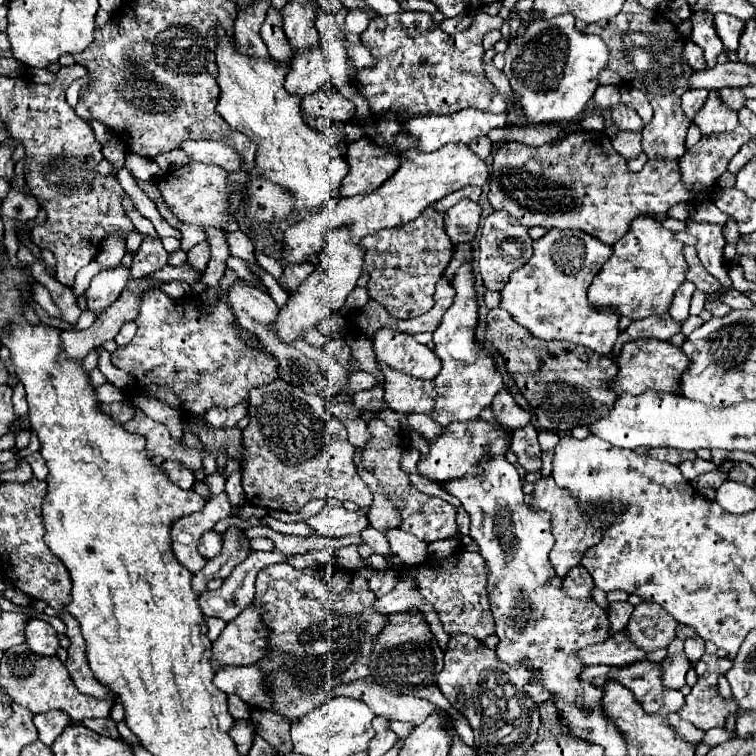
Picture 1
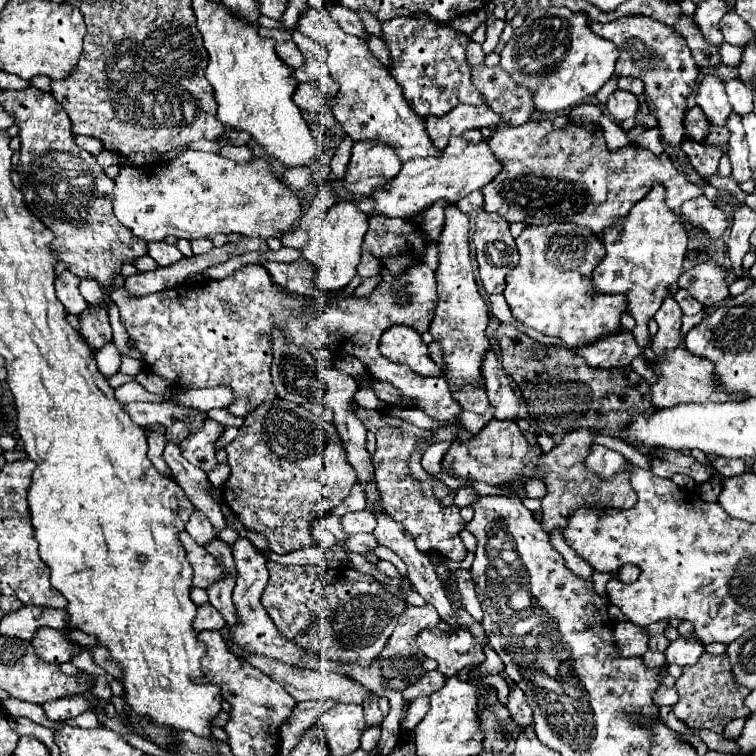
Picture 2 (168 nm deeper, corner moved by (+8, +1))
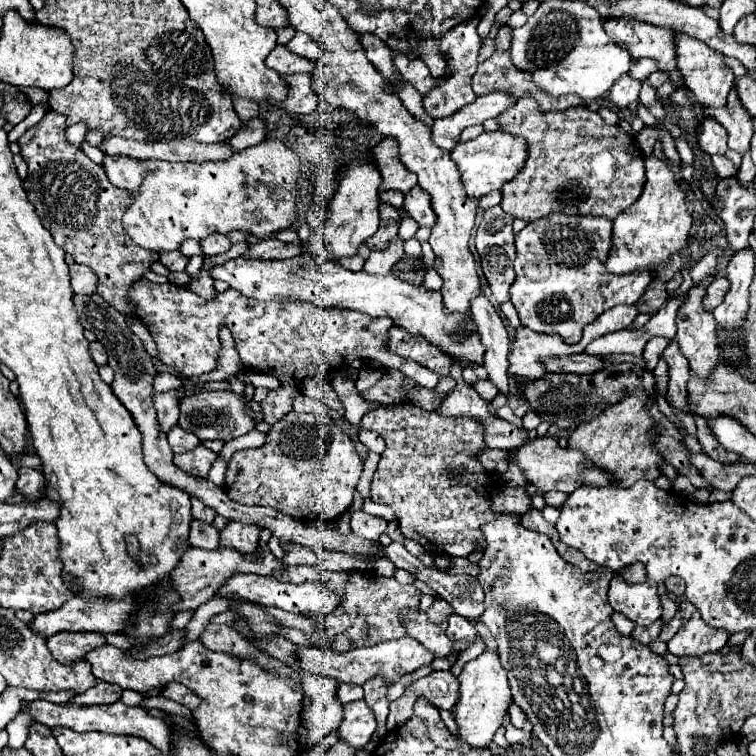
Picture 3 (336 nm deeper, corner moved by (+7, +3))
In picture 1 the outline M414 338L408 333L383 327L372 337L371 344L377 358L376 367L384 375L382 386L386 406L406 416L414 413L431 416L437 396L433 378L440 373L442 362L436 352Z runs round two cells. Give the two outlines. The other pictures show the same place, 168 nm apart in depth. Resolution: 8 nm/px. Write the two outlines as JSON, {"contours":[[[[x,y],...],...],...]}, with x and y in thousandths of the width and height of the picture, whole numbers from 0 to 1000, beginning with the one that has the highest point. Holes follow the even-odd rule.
{"contours":[[[[513,433],[492,446],[495,467],[501,478],[550,501],[573,503],[585,488],[577,466],[556,455],[549,446]]],[[[497,475],[500,491],[508,496],[505,507],[509,534],[524,546],[570,550],[577,536],[578,517],[573,503],[550,501]]]]}

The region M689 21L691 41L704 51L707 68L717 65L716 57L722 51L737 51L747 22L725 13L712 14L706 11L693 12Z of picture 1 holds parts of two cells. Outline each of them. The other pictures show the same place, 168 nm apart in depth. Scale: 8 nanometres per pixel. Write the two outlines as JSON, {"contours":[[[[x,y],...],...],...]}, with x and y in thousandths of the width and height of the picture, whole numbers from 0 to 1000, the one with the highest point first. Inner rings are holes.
{"contours":[[[[922,15],[917,16],[915,24],[911,26],[914,28],[914,54],[931,67],[935,90],[948,86],[947,75],[959,66],[947,42],[944,22],[946,19]]],[[[959,17],[946,19],[944,30],[959,66],[975,67],[978,53],[988,28],[976,22],[964,21]]]]}

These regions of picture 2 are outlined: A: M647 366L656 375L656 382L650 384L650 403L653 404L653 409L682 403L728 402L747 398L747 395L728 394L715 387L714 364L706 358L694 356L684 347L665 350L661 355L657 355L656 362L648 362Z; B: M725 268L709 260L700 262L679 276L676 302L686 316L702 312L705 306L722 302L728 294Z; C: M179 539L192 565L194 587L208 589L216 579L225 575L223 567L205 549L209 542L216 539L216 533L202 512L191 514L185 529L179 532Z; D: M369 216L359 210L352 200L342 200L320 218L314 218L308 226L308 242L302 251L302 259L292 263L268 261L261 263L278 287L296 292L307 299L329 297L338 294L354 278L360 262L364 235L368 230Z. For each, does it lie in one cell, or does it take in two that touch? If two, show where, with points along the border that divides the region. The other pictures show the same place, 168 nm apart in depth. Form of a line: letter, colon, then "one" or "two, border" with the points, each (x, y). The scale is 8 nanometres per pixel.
A: one
B: two, border (680, 288), (685, 289), (704, 307)
C: two, border (185, 528), (185, 531), (204, 547)
D: two, border (302, 259), (305, 258), (315, 269), (316, 272), (313, 277), (315, 285), (329, 295)

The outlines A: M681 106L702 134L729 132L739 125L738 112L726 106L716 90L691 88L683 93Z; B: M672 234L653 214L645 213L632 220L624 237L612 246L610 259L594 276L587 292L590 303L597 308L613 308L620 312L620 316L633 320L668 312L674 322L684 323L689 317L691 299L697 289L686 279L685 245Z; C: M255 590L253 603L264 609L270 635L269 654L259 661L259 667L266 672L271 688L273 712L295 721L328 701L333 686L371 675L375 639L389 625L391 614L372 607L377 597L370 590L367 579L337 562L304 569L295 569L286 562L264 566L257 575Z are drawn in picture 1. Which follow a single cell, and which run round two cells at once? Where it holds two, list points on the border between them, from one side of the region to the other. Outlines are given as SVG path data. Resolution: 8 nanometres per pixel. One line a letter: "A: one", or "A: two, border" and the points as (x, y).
A: two, border (709, 91), (703, 105), (693, 117), (692, 122)
B: two, border (687, 280), (673, 293), (668, 311)
C: one

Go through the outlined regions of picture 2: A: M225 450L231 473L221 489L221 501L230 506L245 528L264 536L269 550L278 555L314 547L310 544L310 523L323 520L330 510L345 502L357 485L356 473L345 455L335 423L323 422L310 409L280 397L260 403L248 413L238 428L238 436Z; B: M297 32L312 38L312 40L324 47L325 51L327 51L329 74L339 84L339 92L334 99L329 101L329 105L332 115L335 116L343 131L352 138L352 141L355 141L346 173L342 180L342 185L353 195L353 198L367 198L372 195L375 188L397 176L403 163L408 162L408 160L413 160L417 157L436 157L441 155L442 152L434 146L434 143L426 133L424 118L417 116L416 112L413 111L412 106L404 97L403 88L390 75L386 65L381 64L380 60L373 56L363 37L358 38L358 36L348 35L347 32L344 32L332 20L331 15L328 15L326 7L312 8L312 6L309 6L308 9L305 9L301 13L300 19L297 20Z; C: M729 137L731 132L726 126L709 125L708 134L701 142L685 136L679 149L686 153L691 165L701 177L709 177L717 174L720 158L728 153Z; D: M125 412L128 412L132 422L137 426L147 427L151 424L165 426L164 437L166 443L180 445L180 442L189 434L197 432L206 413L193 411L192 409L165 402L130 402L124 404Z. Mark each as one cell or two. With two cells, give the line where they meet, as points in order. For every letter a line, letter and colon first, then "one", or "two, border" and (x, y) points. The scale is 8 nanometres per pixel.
A: one
B: two, border (355, 142), (358, 140), (385, 142), (403, 162)
C: two, border (699, 143), (707, 147), (718, 147), (723, 153)
D: one

